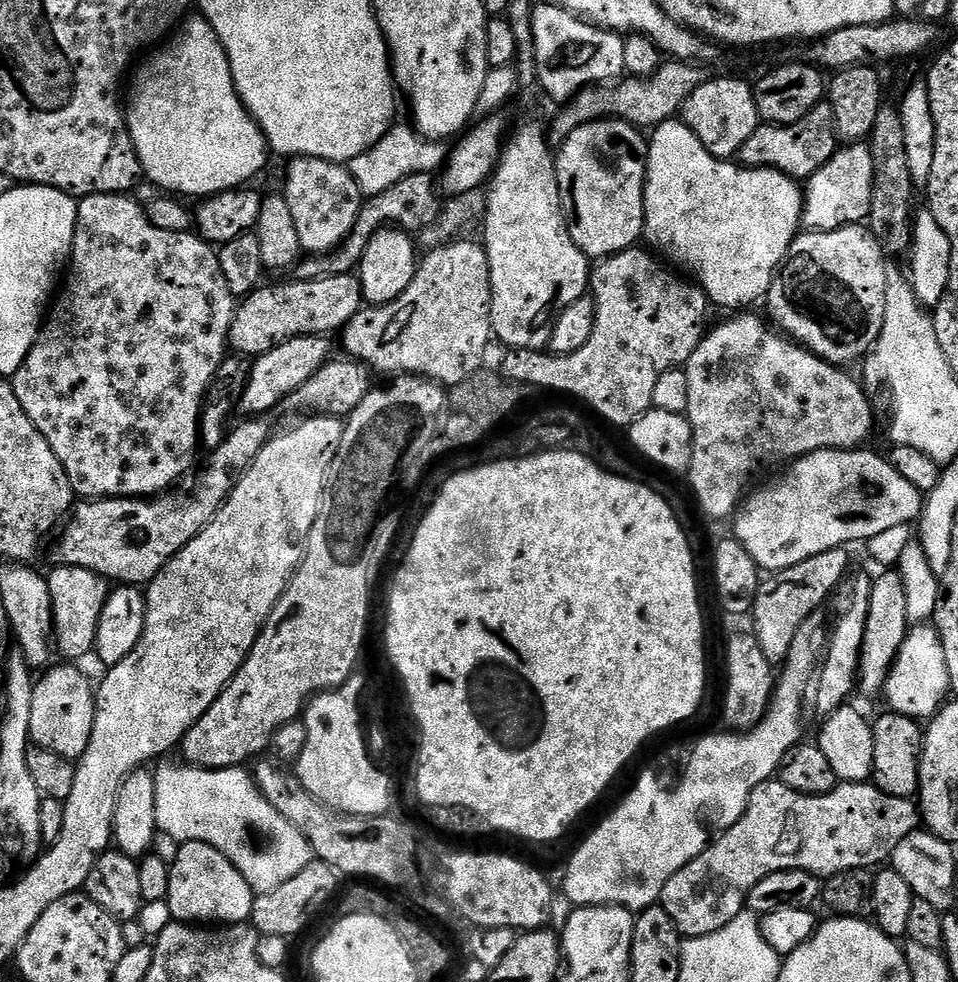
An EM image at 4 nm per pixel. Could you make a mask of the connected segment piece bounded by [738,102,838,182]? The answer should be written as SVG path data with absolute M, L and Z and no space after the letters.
M822 102L810 110L806 118L793 124L761 123L760 128L750 134L746 146L742 146L738 160L749 168L776 168L797 182L807 182L814 173L822 170L822 166L826 166L826 162L830 162L837 150L838 137L832 107Z

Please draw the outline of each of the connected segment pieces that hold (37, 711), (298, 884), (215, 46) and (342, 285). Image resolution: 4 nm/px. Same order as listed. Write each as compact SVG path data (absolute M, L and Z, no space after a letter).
M60 662L57 668L49 667L41 675L45 676L36 680L34 702L30 706L31 743L73 762L80 759L86 750L86 742L90 742L96 713L94 684L76 668L79 667L68 662Z
M313 859L312 863L298 870L298 874L290 878L290 882L282 882L282 886L259 893L253 899L251 927L255 928L260 936L293 938L292 936L298 935L327 906L332 895L337 895L336 879L336 869L322 863L321 860Z
M203 18L195 19L185 19L182 27L175 33L177 36L174 37L175 35L173 35L167 42L161 43L151 53L153 56L140 69L138 69L139 67L135 69L135 72L137 72L136 77L132 80L132 97L129 100L127 97L126 100L126 123L128 132L132 136L132 141L136 147L136 153L140 159L140 167L143 175L147 179L149 176L160 187L160 190L168 194L179 194L181 197L196 196L195 198L207 198L216 195L217 192L226 192L252 182L252 179L263 170L264 163L267 162L268 156L270 157L270 149L268 147L268 141L265 140L262 134L262 130L256 125L256 121L252 119L252 116L245 110L244 103L240 101L240 96L236 93L236 87L230 74L230 64L219 38L214 34L214 30L209 26L207 20Z
M355 275L323 276L317 280L293 279L277 288L260 286L237 303L230 326L228 347L237 356L265 356L274 346L299 336L339 333L365 307L360 281Z

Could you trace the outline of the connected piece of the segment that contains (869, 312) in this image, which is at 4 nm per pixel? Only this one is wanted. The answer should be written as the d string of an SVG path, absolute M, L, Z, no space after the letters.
M849 224L833 232L801 231L789 246L783 264L768 287L766 305L769 314L776 319L775 327L828 364L849 366L856 359L867 357L882 334L882 322L886 318L889 265L884 261L885 252L867 227Z

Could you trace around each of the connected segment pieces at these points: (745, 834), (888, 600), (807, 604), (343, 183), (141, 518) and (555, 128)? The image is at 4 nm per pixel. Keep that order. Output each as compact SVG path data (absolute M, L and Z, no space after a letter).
M778 778L759 784L750 794L748 809L734 826L724 828L721 836L711 841L707 848L698 854L662 890L659 903L670 914L674 926L681 937L705 936L714 934L733 920L739 912L745 911L750 890L770 874L778 870L802 870L814 876L827 878L855 868L875 869L883 865L892 851L910 833L921 827L922 817L919 807L912 800L887 796L875 783L837 783L836 789L822 796L807 796L790 790Z
M881 571L872 581L870 594L870 614L866 616L866 638L862 638L860 655L860 675L858 688L868 696L879 697L892 673L892 667L899 658L900 651L910 631L910 621L906 614L906 586L902 586L899 571Z
M842 547L814 554L814 558L806 558L806 562L798 562L798 566L790 566L786 570L769 575L761 583L750 620L756 623L754 634L758 638L758 646L762 646L762 654L766 654L766 658L773 666L783 665L788 659L790 646L794 646L794 634L802 630L802 622L817 615L821 611L820 607L827 602L828 595L840 583L845 583L848 552L847 547Z
M294 156L287 161L287 164L288 177L284 180L282 195L286 206L290 206L290 215L294 218L294 231L298 234L301 249L313 256L326 256L335 252L354 230L360 208L364 205L365 197L360 195L358 182L354 182L354 178L348 173L345 165L335 164L329 160Z
M244 418L241 419L241 424L237 426L236 429L229 431L227 435L220 445L216 448L211 449L208 461L203 464L199 469L200 472L200 481L197 482L196 485L192 488L192 493L189 494L188 497L180 496L172 496L176 494L164 494L159 498L125 498L123 496L113 496L106 500L88 500L87 502L80 502L73 507L70 515L66 520L66 527L59 533L60 536L60 545L56 548L56 561L57 565L65 564L66 566L82 566L82 570L94 570L94 574L98 574L99 576L104 577L105 580L109 582L115 582L120 586L147 586L151 584L153 578L158 575L158 573L164 569L166 566L166 562L170 562L170 558L174 558L174 554L178 554L186 547L196 535L202 531L207 524L211 522L214 518L214 514L218 514L218 510L222 507L222 505L228 501L228 495L234 490L234 486L236 485L236 481L240 479L240 475L249 468L252 464L252 460L255 456L257 456L262 450L262 446L264 443L268 441L268 439L273 435L274 428L271 428L270 425L267 424L267 419L264 418Z
M664 62L660 70L646 80L624 78L615 86L584 88L567 101L561 107L564 109L553 118L552 128L550 124L551 139L563 142L571 132L578 130L578 126L607 116L622 119L641 130L654 129L662 122L673 119L683 109L686 98L690 98L690 94L694 94L694 90L698 90L698 86L704 83L705 73L700 72L703 71L695 64Z

